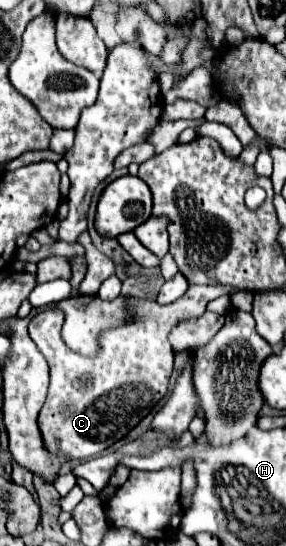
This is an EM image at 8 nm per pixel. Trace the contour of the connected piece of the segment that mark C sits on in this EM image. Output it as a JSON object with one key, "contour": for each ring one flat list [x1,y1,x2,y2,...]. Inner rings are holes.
{"contour":[[190,285,188,291,170,305,138,299,136,307,142,317,122,329,108,331,100,357,94,359,84,359,64,345,60,337,64,314,58,307,40,311,28,329,32,341,50,365,48,397,38,415,44,449,60,453,70,461,90,459,126,437,168,391,174,363,174,351,168,341,172,325,180,319,202,315,208,301,230,293,230,285]]}

